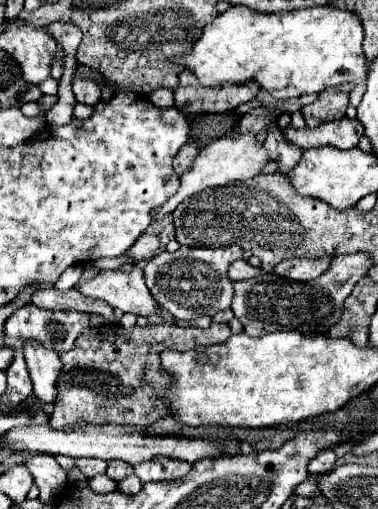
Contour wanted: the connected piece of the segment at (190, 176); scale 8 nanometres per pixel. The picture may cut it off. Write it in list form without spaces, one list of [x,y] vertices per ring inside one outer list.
[[[238,134],[238,136],[224,136],[224,138],[218,138],[214,140],[212,144],[206,144],[200,148],[200,154],[194,158],[192,166],[180,174],[180,188],[176,190],[174,196],[170,196],[170,200],[166,200],[166,204],[154,208],[154,220],[162,220],[164,216],[172,214],[174,208],[198,194],[200,190],[204,188],[214,188],[214,186],[224,186],[224,184],[230,184],[230,182],[238,182],[238,180],[248,180],[248,178],[254,178],[260,174],[264,162],[268,160],[268,154],[264,150],[262,144],[258,144],[256,136],[254,134]]]

